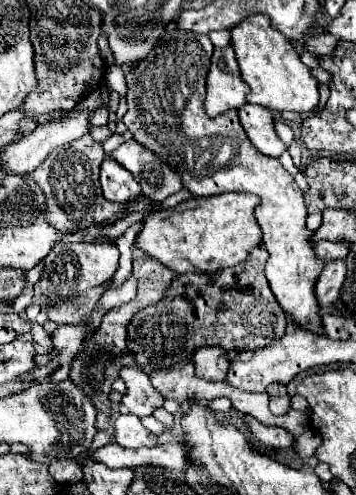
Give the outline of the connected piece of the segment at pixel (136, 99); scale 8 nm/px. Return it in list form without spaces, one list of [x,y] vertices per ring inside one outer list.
[[[167,29],[155,49],[125,71],[129,89],[123,123],[137,143],[153,151],[163,163],[179,173],[183,187],[193,197],[245,191],[261,199],[255,207],[255,215],[263,229],[263,245],[269,251],[265,277],[271,291],[295,323],[307,331],[321,333],[321,311],[313,285],[323,263],[315,257],[309,243],[313,233],[305,227],[307,209],[303,203],[303,191],[279,159],[263,155],[253,147],[239,123],[237,111],[229,111],[213,119],[205,115],[203,99],[211,55],[213,43],[209,35]]]

